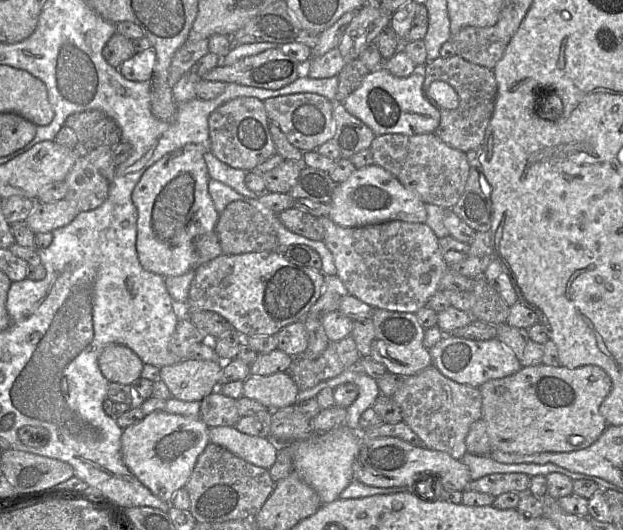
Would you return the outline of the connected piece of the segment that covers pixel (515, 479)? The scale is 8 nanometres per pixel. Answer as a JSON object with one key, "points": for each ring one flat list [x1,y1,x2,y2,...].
{"points":[[494,473,475,481,470,481,467,490,487,493,497,497,503,493,529,492,531,477,524,473]]}

